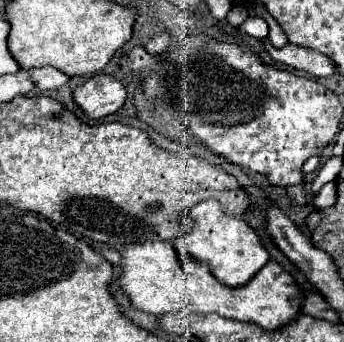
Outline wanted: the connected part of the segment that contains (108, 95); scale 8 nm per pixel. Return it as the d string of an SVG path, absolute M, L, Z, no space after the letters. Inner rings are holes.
M94 75L74 89L74 101L92 117L102 119L116 113L126 101L126 89L110 75Z

